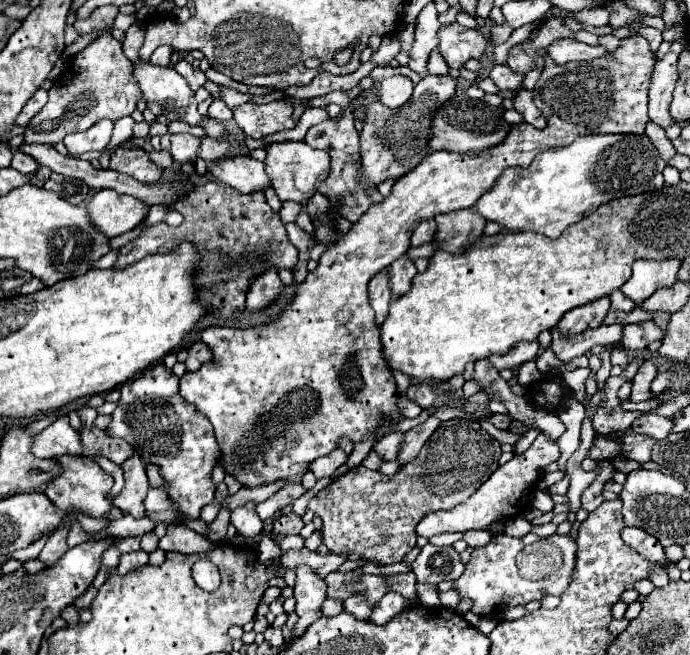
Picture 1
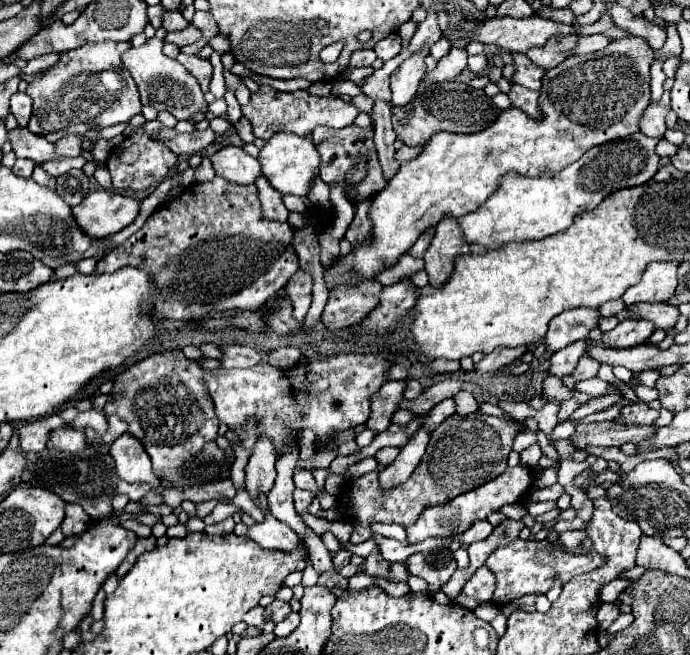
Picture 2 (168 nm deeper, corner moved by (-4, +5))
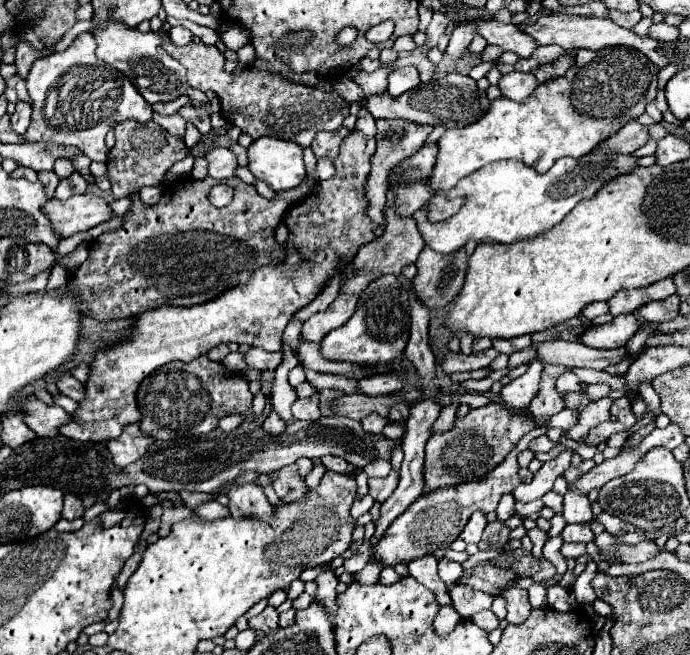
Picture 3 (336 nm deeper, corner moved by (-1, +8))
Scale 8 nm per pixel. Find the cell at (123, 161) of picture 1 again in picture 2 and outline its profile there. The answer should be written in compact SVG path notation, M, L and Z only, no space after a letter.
M144 129L132 131L120 145L116 145L110 151L106 159L106 167L112 175L114 189L132 189L132 191L144 191L160 183L164 177L168 177L168 173L176 167L176 163L178 157L160 139L150 137Z

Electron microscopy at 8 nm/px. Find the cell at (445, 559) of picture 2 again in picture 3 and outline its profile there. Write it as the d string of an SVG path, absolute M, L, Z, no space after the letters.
M427 554L427 556L407 562L407 568L409 568L409 574L417 582L421 582L425 588L431 588L437 602L443 606L443 604L451 604L451 598L449 598L447 586L441 582L441 578L437 574L437 564L439 564L439 558L433 554Z

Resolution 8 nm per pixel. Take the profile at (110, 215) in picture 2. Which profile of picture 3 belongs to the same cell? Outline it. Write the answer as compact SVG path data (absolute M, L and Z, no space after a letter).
M95 194L71 196L65 202L51 198L47 202L47 208L43 208L43 212L51 216L51 224L55 224L55 230L63 238L69 238L77 232L91 230L97 224L109 222L115 216L111 206Z

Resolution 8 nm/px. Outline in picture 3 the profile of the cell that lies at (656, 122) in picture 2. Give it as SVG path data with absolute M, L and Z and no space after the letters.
M631 120L615 136L611 136L603 144L599 144L599 148L607 148L607 150L613 150L613 152L623 152L623 154L631 154L637 148L645 146L647 140L649 140L649 128L643 126L643 124L639 124L637 120Z

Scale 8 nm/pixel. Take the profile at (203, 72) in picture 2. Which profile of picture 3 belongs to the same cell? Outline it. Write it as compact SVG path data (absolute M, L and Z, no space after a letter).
M165 38L167 52L187 68L187 78L193 88L203 92L213 90L221 100L223 118L239 126L253 140L261 136L273 136L281 140L295 140L299 146L309 146L319 130L337 130L347 114L347 108L341 108L341 96L337 92L323 92L317 88L301 86L287 82L279 74L269 74L257 68L245 68L241 74L227 74L223 70L223 54L215 45L187 44L173 46Z

